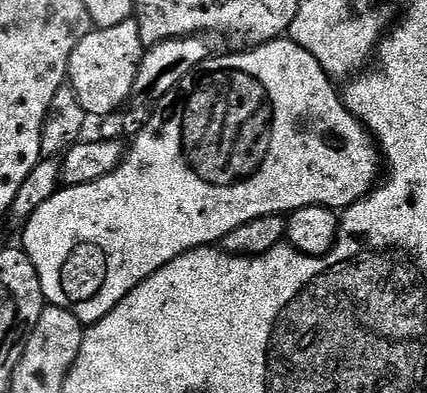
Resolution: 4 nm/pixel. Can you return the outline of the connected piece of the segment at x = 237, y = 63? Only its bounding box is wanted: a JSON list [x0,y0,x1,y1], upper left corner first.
[23,36,383,324]

